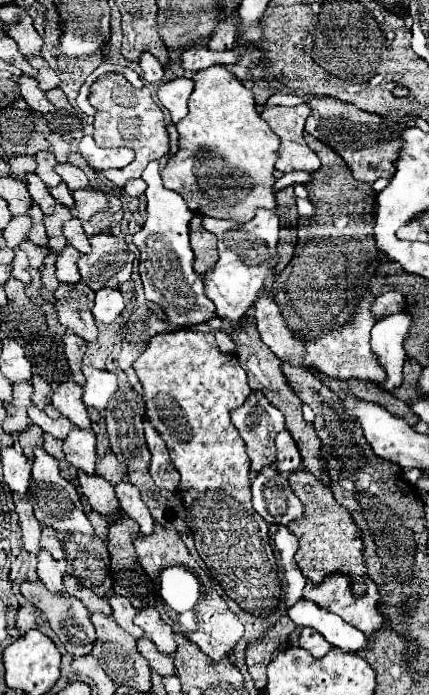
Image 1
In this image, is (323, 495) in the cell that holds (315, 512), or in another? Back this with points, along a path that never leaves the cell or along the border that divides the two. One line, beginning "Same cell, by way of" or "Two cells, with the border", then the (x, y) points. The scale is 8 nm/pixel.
Same cell, by way of (320, 505)

